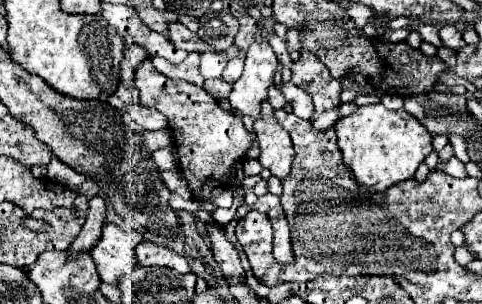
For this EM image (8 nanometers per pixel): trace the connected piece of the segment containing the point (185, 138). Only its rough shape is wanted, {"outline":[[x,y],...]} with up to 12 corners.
{"outline":[[136,71],[166,115],[194,201],[230,183],[252,139],[202,87]]}

